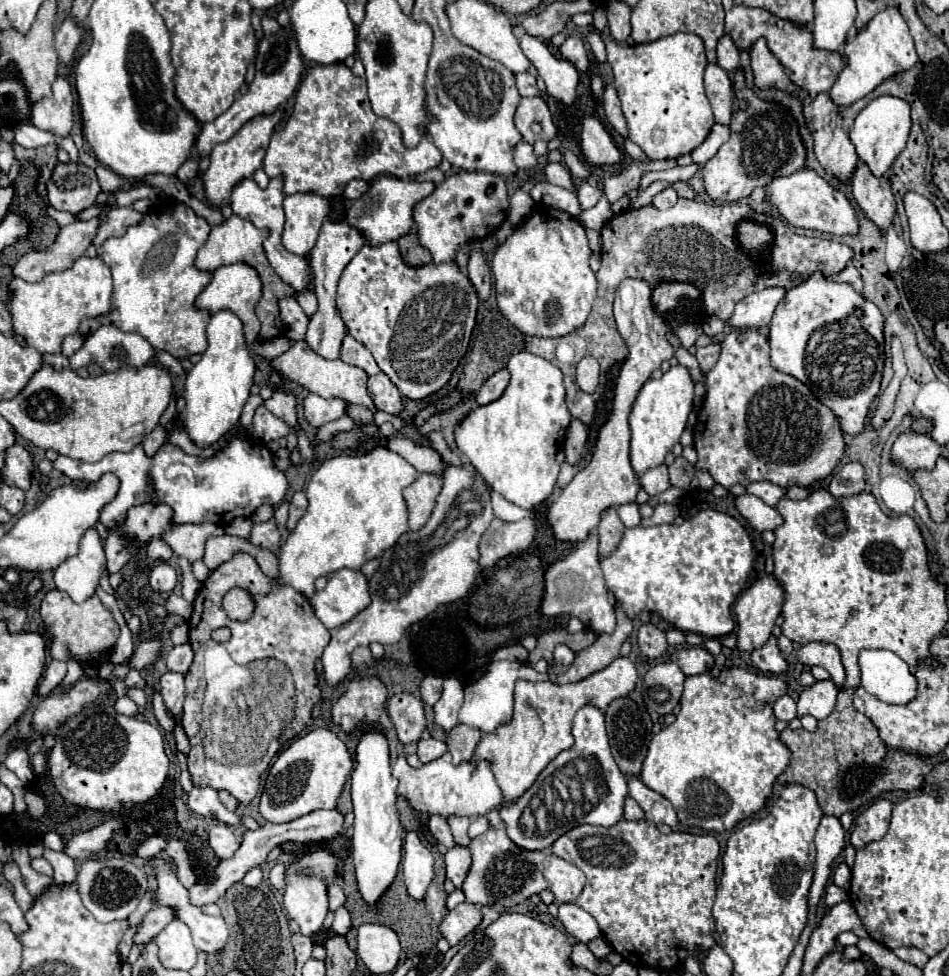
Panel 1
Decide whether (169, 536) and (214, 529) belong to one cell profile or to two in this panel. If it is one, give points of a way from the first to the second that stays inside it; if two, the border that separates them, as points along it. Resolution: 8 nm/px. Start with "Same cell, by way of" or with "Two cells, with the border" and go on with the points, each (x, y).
Same cell, by way of (191, 541)

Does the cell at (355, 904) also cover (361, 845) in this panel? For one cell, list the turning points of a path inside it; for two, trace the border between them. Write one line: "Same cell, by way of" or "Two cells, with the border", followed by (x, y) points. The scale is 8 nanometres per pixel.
Two cells, with the border (350, 855), (351, 859), (353, 859), (360, 894), (367, 902), (367, 905), (376, 904), (378, 898), (384, 894), (400, 871)

